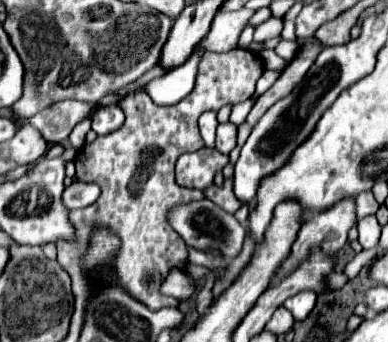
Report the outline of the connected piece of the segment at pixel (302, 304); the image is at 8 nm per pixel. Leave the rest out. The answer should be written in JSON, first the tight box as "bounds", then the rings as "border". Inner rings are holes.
{"bounds":[283,291,317,321],"border":[[[301,291],[301,293],[293,295],[293,297],[289,297],[283,305],[293,313],[293,317],[297,321],[301,321],[311,313],[311,309],[315,305],[315,299],[317,299],[315,291]]]}

